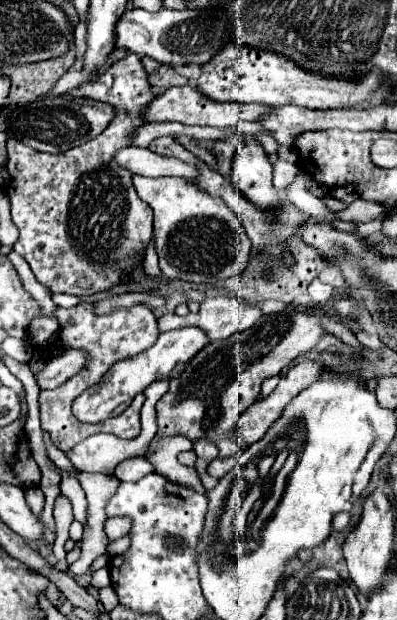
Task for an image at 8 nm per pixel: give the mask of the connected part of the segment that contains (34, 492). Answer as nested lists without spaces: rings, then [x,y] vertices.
[[[40,488],[27,489],[25,491],[25,499],[35,515],[42,512],[45,504],[45,496]]]

